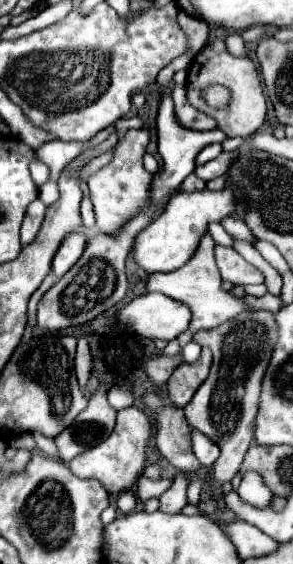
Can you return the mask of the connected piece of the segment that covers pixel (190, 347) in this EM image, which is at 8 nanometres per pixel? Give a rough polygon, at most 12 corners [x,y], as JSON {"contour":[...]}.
{"contour":[[197,342],[183,346],[183,360],[197,362],[201,346]]}

